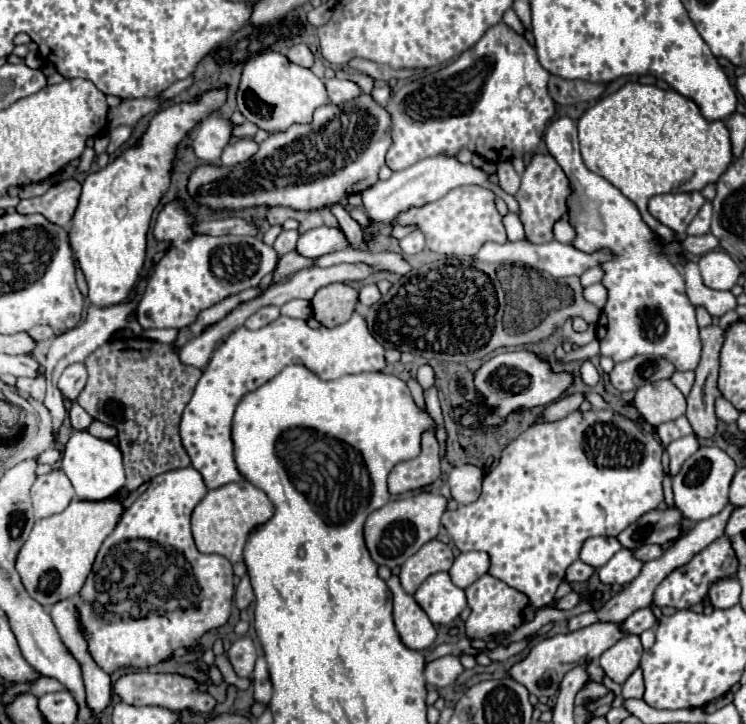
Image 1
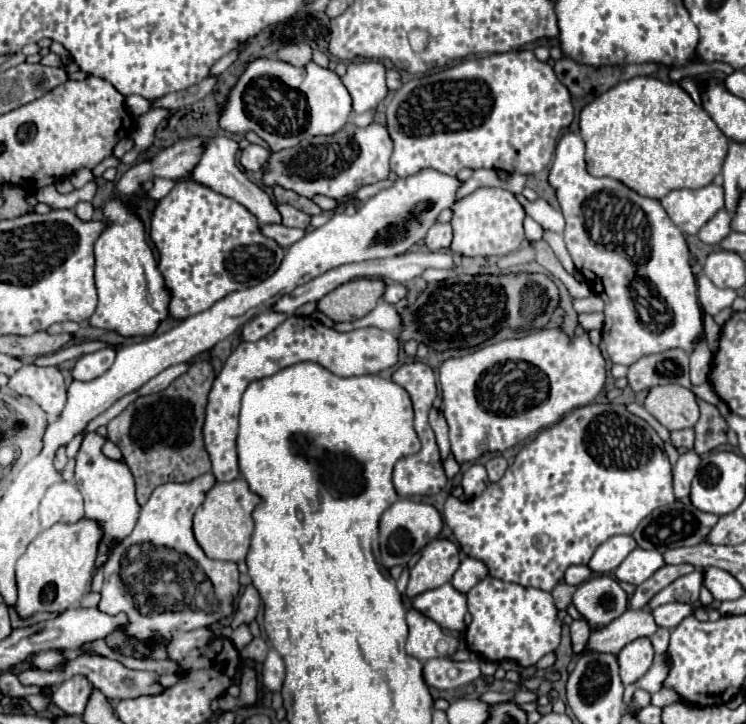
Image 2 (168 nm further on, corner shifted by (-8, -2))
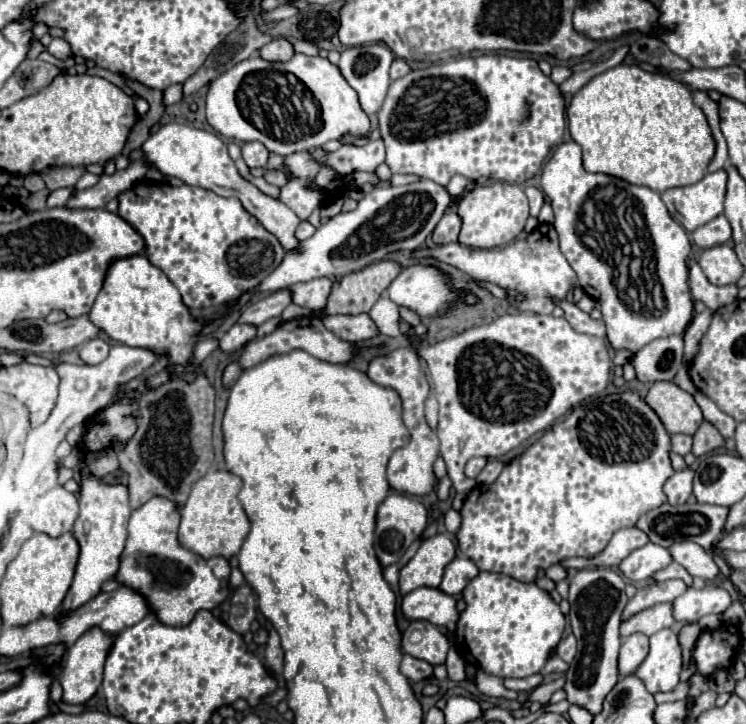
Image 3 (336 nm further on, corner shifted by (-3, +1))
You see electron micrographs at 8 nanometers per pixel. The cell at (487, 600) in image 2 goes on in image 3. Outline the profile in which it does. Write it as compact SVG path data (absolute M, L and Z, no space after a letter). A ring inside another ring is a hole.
M479 572L465 586L463 600L467 608L457 622L455 648L465 662L499 678L537 674L565 630L565 616L545 590L505 574Z

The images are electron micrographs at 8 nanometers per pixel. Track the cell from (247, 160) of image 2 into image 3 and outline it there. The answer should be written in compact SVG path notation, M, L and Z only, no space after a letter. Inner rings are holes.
M245 142L241 146L243 150L243 160L247 162L249 168L261 168L267 164L267 156L269 156L269 150L259 144L259 142Z

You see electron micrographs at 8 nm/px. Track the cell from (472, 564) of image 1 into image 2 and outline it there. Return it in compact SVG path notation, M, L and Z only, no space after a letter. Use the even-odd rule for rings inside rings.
M466 557L458 571L454 573L452 577L452 585L460 591L460 593L468 593L478 581L482 581L484 577L488 575L488 569L484 567L484 563L480 563L478 559L472 559L472 557Z

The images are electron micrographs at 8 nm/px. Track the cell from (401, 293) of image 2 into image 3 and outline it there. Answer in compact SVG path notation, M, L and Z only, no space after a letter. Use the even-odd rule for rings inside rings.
M423 264L403 270L387 288L387 296L419 316L437 316L457 298L449 288L449 276Z

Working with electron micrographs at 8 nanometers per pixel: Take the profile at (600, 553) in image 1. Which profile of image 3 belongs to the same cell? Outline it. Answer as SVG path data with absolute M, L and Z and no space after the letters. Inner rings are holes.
M623 528L619 532L613 534L613 538L609 540L607 548L603 548L603 552L595 554L595 556L587 556L587 558L569 558L563 560L561 564L567 570L583 570L583 568L613 568L617 566L627 554L631 554L633 550L645 546L649 540L647 536L639 530L639 528Z

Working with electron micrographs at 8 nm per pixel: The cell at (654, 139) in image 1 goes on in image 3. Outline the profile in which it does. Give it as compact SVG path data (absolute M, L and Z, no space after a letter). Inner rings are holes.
M619 64L597 74L573 96L567 118L571 138L583 148L583 168L587 172L603 172L629 184L647 186L659 194L669 188L699 182L705 176L711 156L715 156L715 138L711 136L711 128L701 108L693 104L691 90L677 80L645 72L639 66Z

